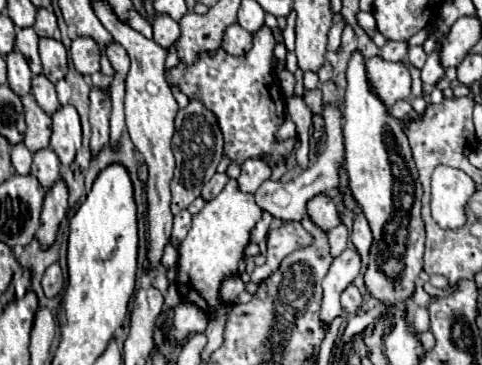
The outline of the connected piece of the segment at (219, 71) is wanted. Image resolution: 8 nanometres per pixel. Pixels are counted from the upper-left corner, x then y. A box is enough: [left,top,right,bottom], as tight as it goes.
[165,26,295,168]

